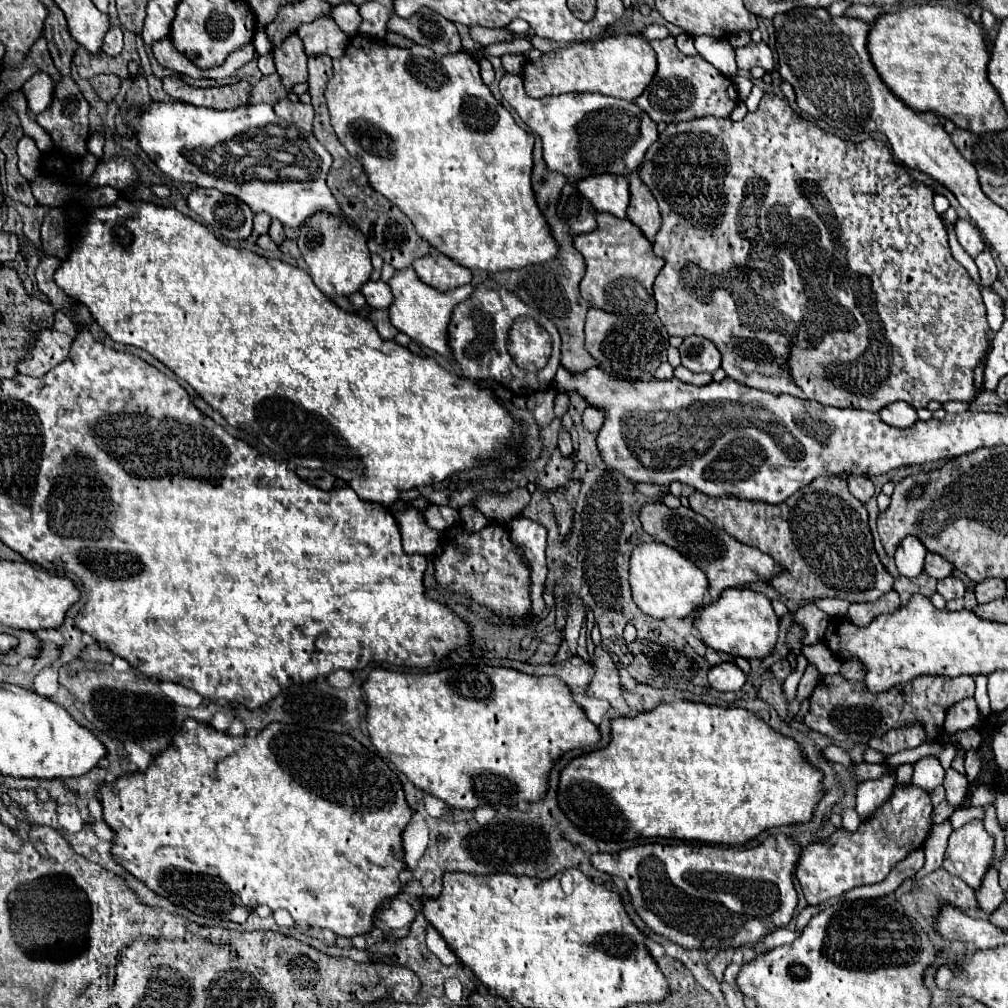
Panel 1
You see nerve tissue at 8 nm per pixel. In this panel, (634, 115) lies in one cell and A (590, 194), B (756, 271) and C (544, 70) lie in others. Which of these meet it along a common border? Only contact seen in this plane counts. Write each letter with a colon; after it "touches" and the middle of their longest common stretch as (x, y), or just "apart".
A: touches (601, 175)
B: touches (646, 153)
C: touches (570, 92)

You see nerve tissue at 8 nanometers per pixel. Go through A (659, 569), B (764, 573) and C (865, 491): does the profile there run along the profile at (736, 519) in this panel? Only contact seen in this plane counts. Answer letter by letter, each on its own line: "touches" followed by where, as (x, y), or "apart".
A: apart
B: touches (738, 541)
C: touches (851, 492)

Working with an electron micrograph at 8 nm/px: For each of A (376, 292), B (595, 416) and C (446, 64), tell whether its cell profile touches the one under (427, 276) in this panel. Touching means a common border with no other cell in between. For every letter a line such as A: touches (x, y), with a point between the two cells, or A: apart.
A: apart
B: apart
C: touches (453, 260)

